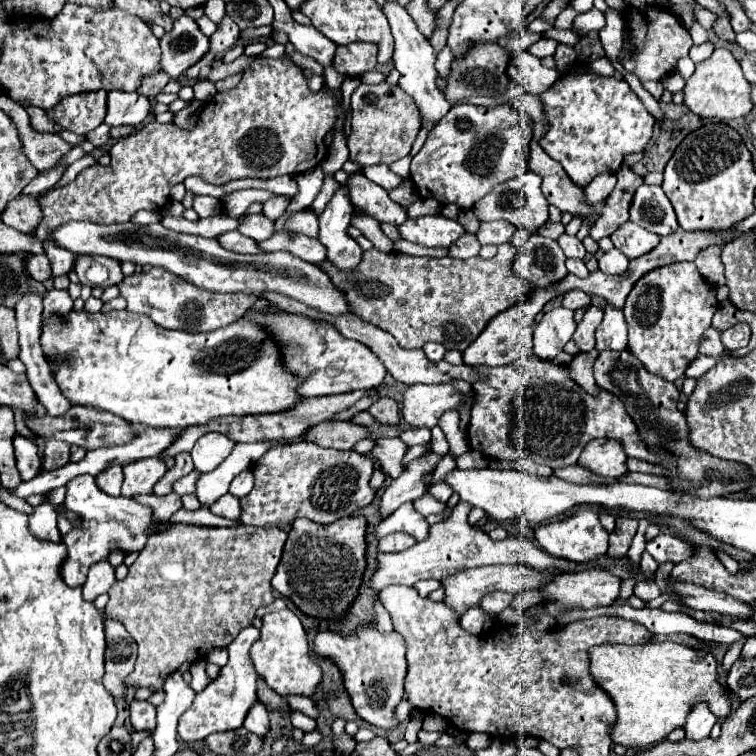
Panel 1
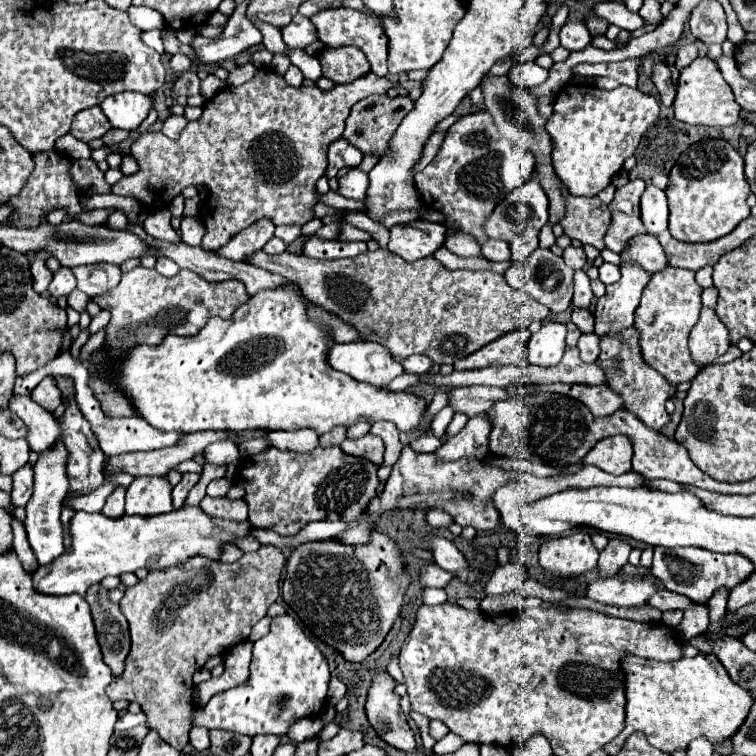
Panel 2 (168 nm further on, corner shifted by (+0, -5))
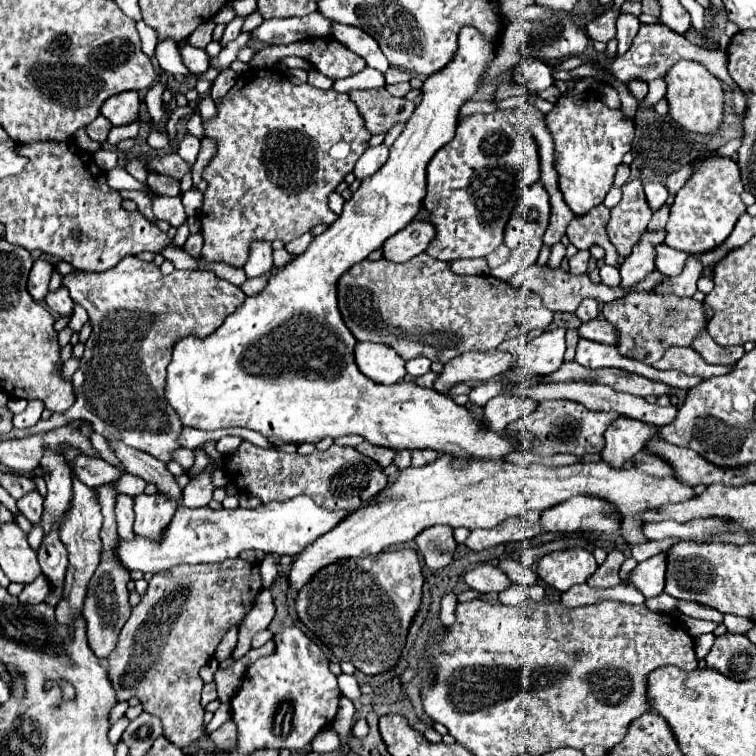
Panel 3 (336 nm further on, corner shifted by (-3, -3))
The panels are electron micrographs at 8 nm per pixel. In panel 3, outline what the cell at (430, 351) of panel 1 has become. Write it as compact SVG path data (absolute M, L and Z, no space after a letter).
M419 356L419 358L407 362L407 374L411 374L411 376L423 376L429 370L431 370L431 360L425 356Z

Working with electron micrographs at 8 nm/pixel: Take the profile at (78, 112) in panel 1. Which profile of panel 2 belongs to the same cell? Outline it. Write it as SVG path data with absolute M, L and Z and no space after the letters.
M86 108L84 112L78 112L72 120L70 134L82 142L90 142L94 138L102 138L110 130L110 122L104 116L102 108Z

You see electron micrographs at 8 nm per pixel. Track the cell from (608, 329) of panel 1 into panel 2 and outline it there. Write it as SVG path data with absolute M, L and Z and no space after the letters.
M622 262L622 278L616 284L606 286L606 294L596 304L596 328L594 332L604 338L610 332L622 332L634 324L634 310L640 302L640 294L650 280L650 272L638 264Z

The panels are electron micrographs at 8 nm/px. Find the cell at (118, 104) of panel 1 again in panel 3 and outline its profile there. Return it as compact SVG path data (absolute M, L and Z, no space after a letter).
M133 90L117 94L115 98L109 98L101 106L101 114L113 124L113 126L125 126L133 122L139 116L139 94Z

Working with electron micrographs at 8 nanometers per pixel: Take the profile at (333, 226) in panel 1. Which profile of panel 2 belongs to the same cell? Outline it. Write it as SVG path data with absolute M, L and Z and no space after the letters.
M350 168L346 176L338 178L338 194L344 198L364 200L366 190L368 190L368 174L358 168Z

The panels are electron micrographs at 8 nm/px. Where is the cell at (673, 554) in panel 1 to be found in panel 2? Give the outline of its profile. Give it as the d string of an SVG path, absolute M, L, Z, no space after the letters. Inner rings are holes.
M654 548L654 562L650 570L654 572L656 578L664 580L664 586L668 590L684 594L694 602L706 602L710 600L716 588L720 586L734 588L736 584L746 580L748 574L754 572L754 566L748 562L748 558L740 554L712 554L704 548L676 548L676 550ZM674 568L676 568L676 574L674 574Z

